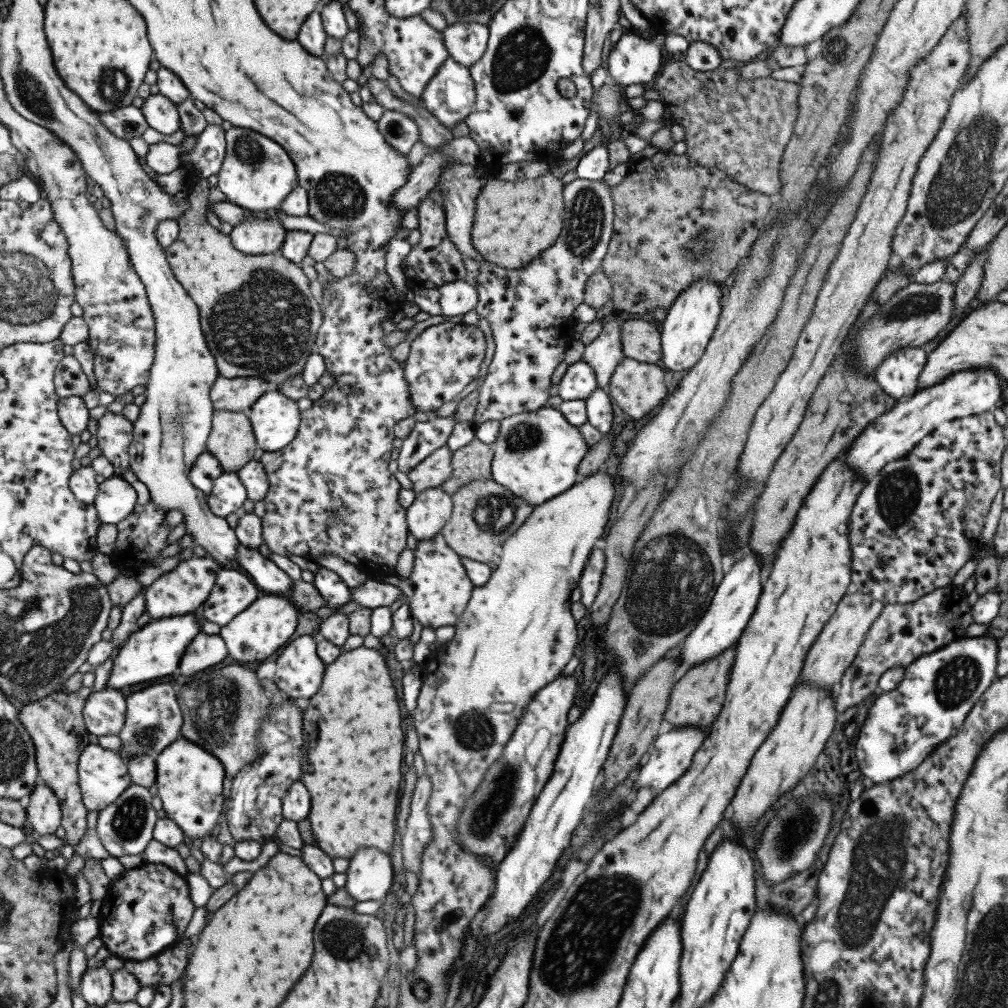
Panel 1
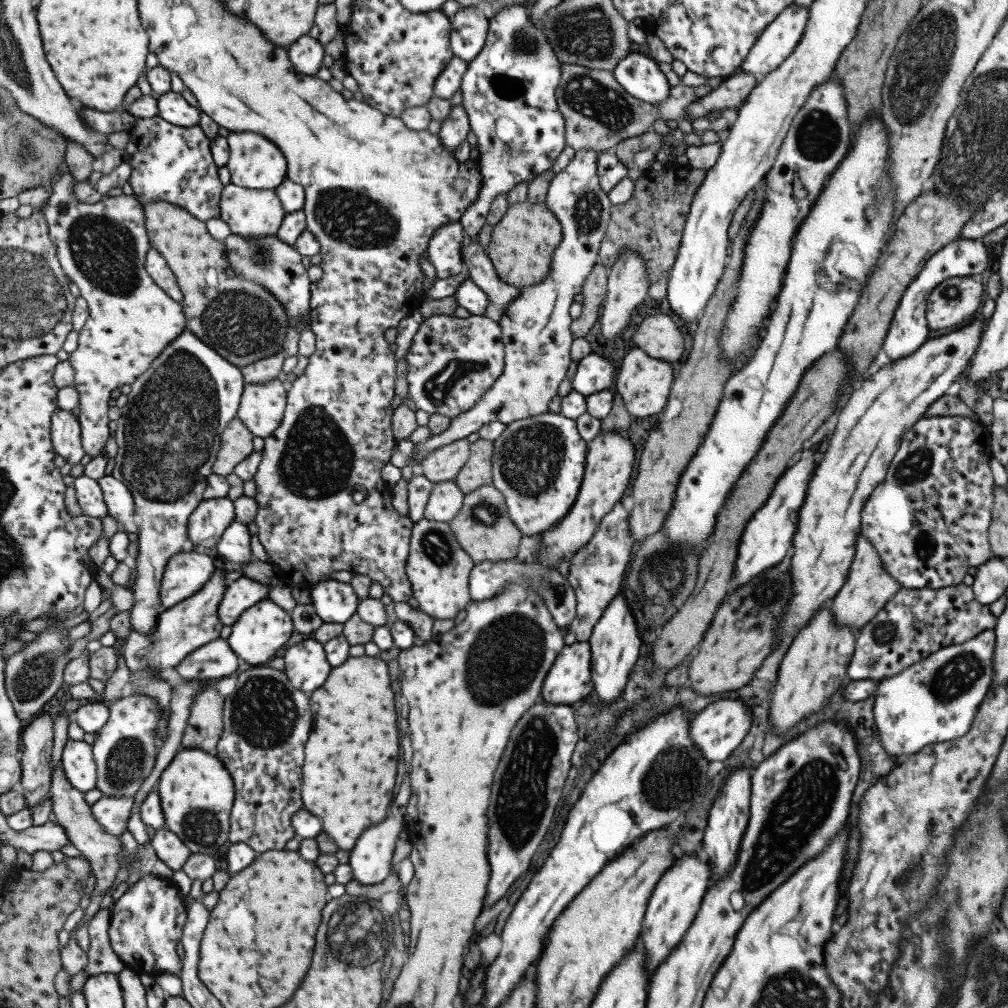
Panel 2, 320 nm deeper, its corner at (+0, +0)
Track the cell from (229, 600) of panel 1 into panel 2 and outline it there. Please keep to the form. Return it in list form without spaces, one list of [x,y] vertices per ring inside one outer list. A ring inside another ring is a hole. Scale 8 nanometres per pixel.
[[[240,577],[227,586],[219,616],[225,626],[232,627],[245,611],[249,611],[257,603],[268,598],[271,586],[251,580],[250,577]]]

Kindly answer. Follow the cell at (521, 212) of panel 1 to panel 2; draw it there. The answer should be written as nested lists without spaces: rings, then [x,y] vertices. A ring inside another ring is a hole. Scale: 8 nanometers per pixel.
[[[523,201],[506,208],[501,219],[492,228],[486,255],[501,282],[516,289],[539,284],[550,269],[550,258],[561,240],[558,220],[547,210],[546,204]]]

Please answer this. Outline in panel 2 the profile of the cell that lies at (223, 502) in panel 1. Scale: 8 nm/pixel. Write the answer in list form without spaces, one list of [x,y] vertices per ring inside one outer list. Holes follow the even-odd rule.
[[[228,497],[204,500],[191,516],[190,544],[214,552],[235,519],[235,505]]]

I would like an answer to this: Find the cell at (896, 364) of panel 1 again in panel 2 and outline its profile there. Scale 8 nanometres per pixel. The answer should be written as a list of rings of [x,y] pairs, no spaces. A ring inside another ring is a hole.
[[[955,239],[942,246],[925,261],[917,276],[907,285],[907,288],[904,288],[903,294],[900,296],[901,300],[899,300],[886,330],[881,347],[891,361],[909,356],[911,352],[915,352],[916,348],[920,348],[923,341],[927,340],[930,328],[925,318],[925,303],[935,285],[951,277],[978,278],[987,268],[987,251],[985,250],[981,239]]]

